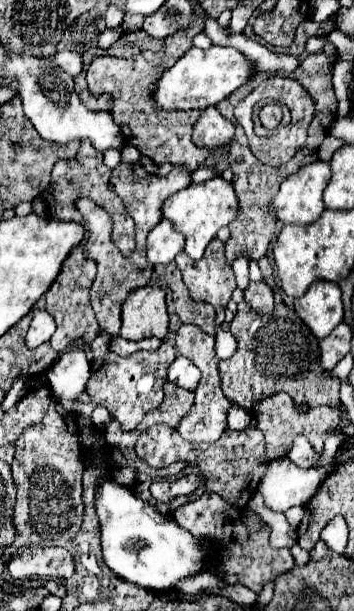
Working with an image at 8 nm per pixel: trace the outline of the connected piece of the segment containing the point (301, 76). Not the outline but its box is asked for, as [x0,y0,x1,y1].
[293,53,337,151]

